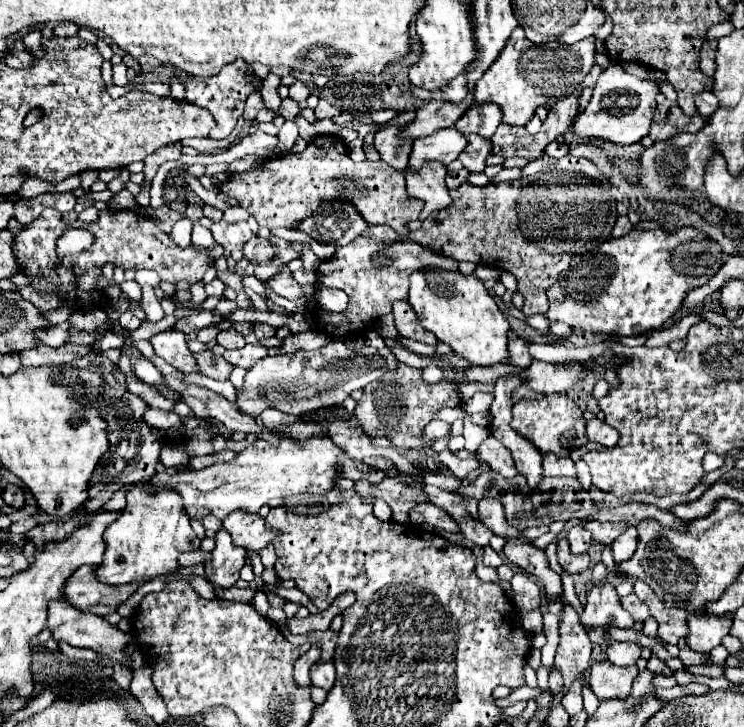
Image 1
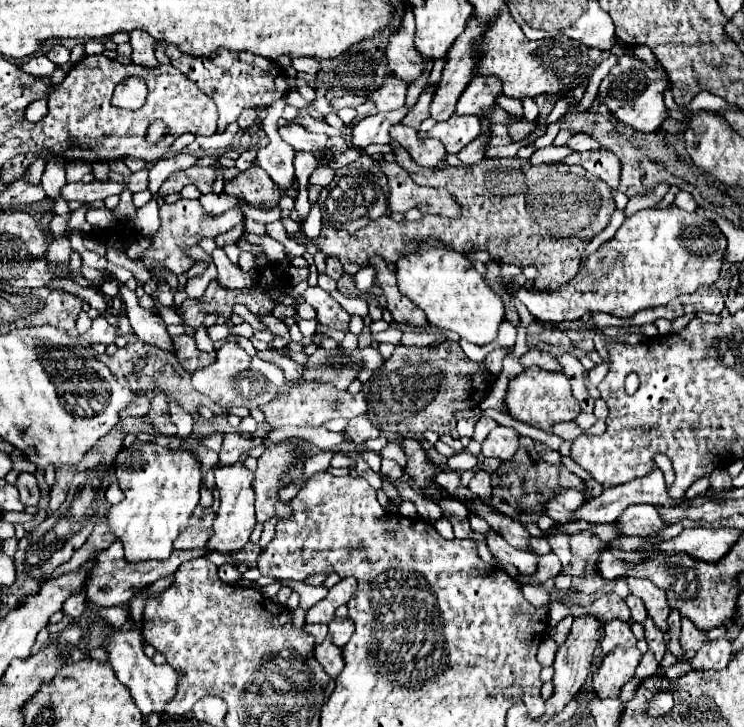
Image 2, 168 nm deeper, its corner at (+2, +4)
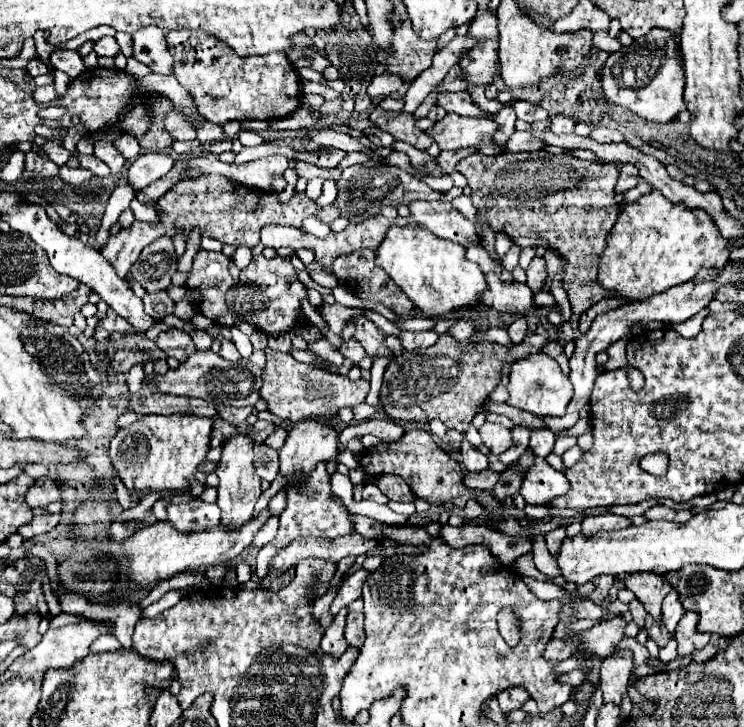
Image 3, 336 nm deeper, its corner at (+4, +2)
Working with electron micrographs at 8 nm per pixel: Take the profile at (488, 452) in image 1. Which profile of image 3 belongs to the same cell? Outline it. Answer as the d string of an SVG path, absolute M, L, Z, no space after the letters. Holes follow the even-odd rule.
M484 423L480 427L480 437L492 455L500 455L512 445L510 429L506 429L504 425L498 425L498 423Z

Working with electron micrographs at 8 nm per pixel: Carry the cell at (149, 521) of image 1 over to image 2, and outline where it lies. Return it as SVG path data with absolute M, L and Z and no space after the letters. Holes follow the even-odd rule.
M136 439L128 449L120 451L114 467L126 499L110 507L108 525L116 539L124 543L126 559L138 563L170 557L174 539L188 525L200 499L202 473L198 457L190 451L178 451Z

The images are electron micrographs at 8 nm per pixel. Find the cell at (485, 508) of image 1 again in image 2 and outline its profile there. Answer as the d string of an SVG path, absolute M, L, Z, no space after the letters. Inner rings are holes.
M476 471L474 477L470 479L468 487L470 487L470 491L472 491L474 495L478 495L482 501L488 501L488 503L490 503L490 497L492 497L490 473L486 473L486 471Z

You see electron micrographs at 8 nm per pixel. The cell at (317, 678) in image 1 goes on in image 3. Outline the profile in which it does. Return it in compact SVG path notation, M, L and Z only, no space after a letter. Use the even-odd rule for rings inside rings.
M344 607L332 621L332 625L324 631L324 637L322 637L322 651L330 657L340 657L344 655L344 651L348 649L348 643L344 639L344 623L346 623L346 613L348 609Z

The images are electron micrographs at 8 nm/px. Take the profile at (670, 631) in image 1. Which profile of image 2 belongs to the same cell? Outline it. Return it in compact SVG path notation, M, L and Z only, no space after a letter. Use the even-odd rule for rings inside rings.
M630 577L630 579L626 579L626 583L628 583L632 595L636 595L644 601L644 605L648 609L648 615L652 617L656 627L666 631L668 629L668 615L670 615L670 605L668 605L668 599L666 599L666 591L656 587L648 579Z

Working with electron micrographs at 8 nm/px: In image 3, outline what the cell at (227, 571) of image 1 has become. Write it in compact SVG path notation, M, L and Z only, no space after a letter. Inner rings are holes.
M238 433L230 441L226 441L222 457L220 457L220 465L216 469L216 475L220 477L220 485L218 485L218 507L222 509L220 525L224 525L224 527L236 529L236 527L242 527L244 523L248 523L248 519L252 519L254 505L262 493L260 477L256 475L252 459L254 459L252 439L248 435Z

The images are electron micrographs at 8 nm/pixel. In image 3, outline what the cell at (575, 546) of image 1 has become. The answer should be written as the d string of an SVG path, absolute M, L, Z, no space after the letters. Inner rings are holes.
M536 457L534 465L524 477L524 483L520 487L520 495L530 505L550 505L554 497L560 497L568 493L570 483L564 477L564 473L552 469L546 459Z

